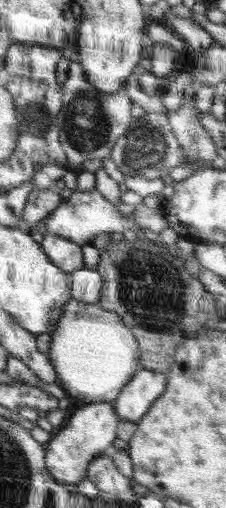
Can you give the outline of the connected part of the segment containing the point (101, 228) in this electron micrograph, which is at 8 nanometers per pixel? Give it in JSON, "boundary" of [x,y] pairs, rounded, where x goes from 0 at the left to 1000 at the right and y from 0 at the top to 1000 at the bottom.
{"boundary":[[[332,372],[301,378],[252,411],[239,411],[195,433],[190,443],[208,447],[217,461],[261,463],[332,476],[363,486],[363,502],[376,524],[429,526],[447,512],[447,494],[385,480],[398,470],[412,470],[434,459],[500,455],[535,465],[549,455],[611,455],[611,447],[588,433],[588,423],[558,429],[535,423],[518,404],[465,392],[438,376],[358,376]]]}

